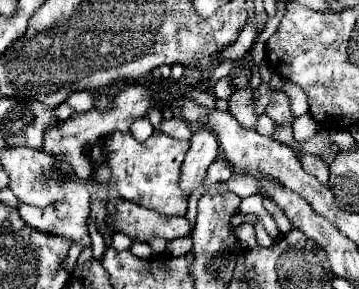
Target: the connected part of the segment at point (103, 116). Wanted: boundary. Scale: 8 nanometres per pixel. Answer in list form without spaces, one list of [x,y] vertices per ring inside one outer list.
[[[128,84],[126,88],[120,90],[120,94],[114,96],[112,106],[106,110],[88,110],[84,114],[74,114],[72,118],[68,118],[60,128],[50,128],[44,136],[44,146],[42,150],[46,150],[52,156],[66,156],[68,162],[72,164],[72,168],[76,170],[76,174],[86,180],[90,176],[90,162],[86,160],[86,156],[82,154],[86,144],[94,144],[100,138],[106,138],[108,134],[120,130],[120,132],[128,132],[130,124],[134,122],[134,118],[138,116],[146,116],[150,108],[156,106],[156,96],[152,92],[148,92],[148,88],[144,88],[142,84]]]

